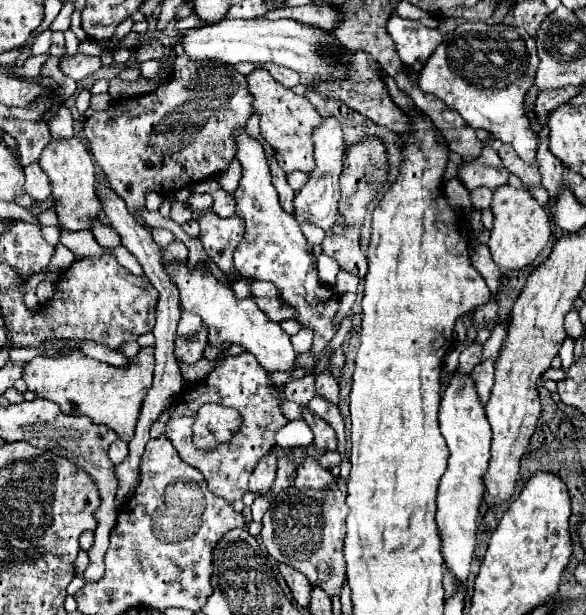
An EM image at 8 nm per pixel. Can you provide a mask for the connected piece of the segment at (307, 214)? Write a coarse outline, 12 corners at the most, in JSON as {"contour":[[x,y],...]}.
{"contour":[[337,118],[313,130],[315,170],[295,196],[295,218],[335,224],[343,134]]}

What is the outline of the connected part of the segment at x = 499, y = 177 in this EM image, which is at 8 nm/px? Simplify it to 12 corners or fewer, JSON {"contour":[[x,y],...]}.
{"contour":[[491,146],[461,162],[457,178],[467,190],[495,190],[509,170]]}

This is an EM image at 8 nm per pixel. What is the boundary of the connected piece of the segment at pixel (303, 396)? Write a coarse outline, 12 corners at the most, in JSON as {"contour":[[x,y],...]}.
{"contour":[[311,374],[289,378],[285,396],[305,406],[315,396]]}

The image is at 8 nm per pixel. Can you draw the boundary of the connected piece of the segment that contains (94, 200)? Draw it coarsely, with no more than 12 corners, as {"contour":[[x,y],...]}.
{"contour":[[79,138],[51,140],[39,164],[59,226],[91,230],[101,214],[95,164]]}

